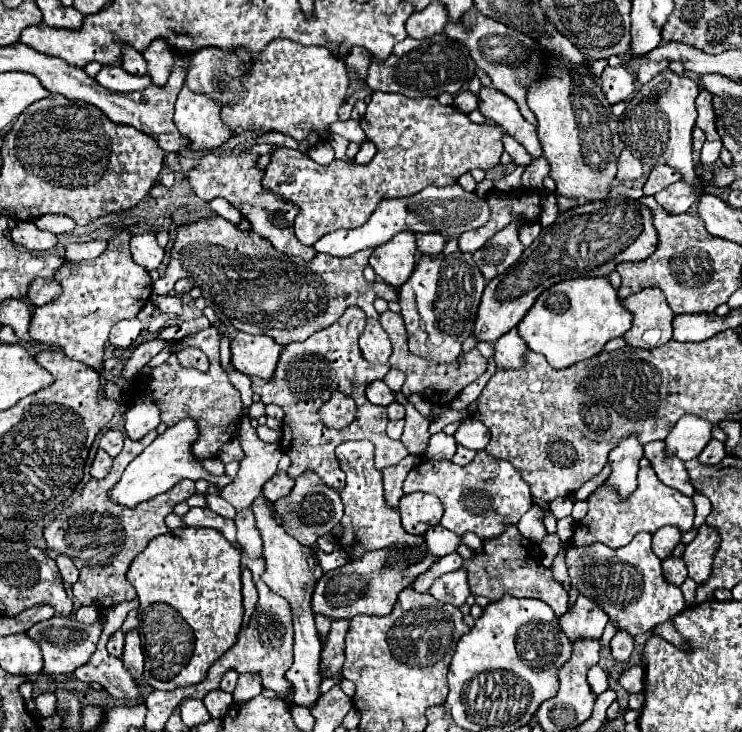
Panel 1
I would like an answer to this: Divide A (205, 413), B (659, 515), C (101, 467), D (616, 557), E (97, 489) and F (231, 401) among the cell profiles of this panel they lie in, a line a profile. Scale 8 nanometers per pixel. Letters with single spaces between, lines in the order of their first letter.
A F
B
C
D
E

